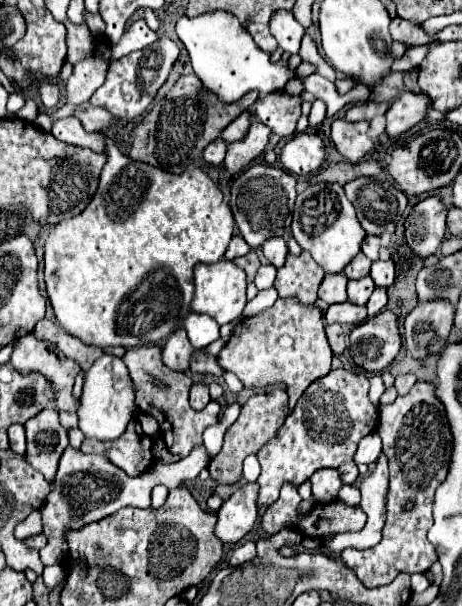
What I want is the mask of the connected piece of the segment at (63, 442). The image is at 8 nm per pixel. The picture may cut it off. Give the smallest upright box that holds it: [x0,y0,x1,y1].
[25,409,69,483]

